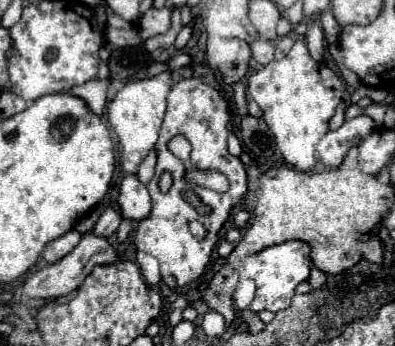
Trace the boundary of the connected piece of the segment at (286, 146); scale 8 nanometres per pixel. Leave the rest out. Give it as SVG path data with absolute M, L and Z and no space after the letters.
M296 41L294 47L290 49L290 53L282 61L268 63L266 67L256 71L248 79L248 93L264 111L264 121L268 123L270 131L276 137L276 145L278 145L282 157L298 171L312 171L318 161L316 159L316 143L328 133L328 123L344 95L344 83L340 81L340 77L332 69L328 69L324 63L312 61L306 45L302 41Z

